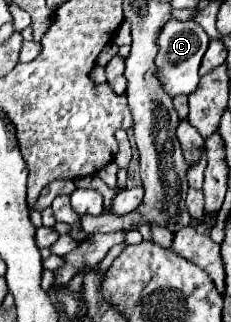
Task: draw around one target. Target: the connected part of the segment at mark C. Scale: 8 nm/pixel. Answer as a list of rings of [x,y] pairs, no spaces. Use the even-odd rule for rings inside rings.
[[[169,20],[165,24],[165,28],[161,30],[159,34],[159,54],[157,54],[157,76],[165,88],[167,94],[171,96],[177,96],[177,94],[191,94],[195,88],[197,88],[197,82],[199,82],[199,64],[201,64],[201,58],[207,50],[207,44],[209,44],[209,36],[207,32],[195,24],[195,22],[179,22],[179,20]]]

